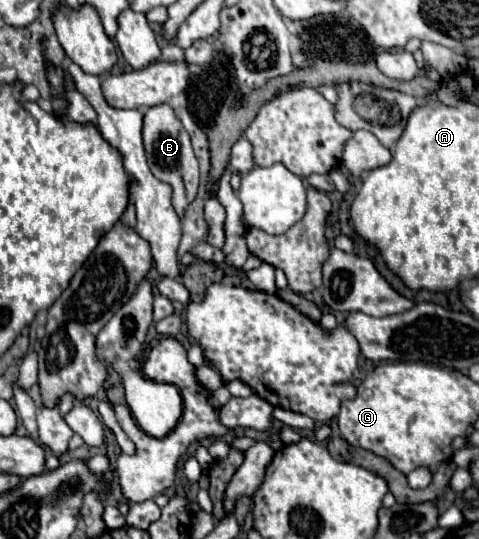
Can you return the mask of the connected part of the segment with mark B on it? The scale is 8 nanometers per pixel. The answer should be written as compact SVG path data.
M168 103L150 107L144 113L142 139L144 139L144 149L146 149L146 161L148 161L152 175L156 179L172 185L172 189L174 189L172 205L178 215L184 213L184 209L194 201L196 191L198 191L198 159L194 157L194 151L190 145L190 135L186 133L186 129L182 127L174 109Z

